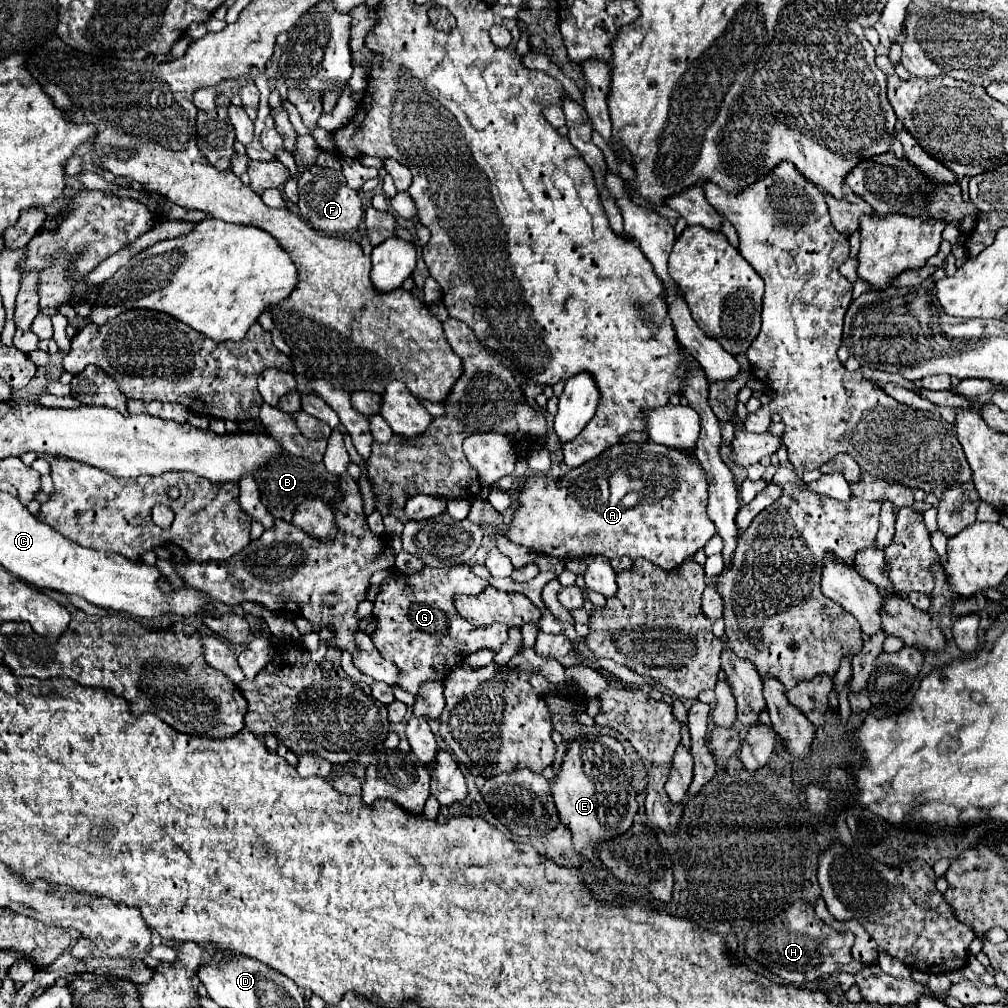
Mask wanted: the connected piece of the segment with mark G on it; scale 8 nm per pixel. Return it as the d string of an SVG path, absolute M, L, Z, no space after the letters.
M464 563L464 565L452 565L452 567L430 567L430 565L424 565L420 573L412 573L412 575L404 575L404 573L400 573L398 569L392 569L392 571L390 571L390 575L388 575L388 577L384 579L384 583L380 585L380 593L376 595L376 601L374 601L372 615L374 615L374 619L376 619L376 631L374 631L370 637L372 637L374 645L376 645L376 649L382 653L382 657L384 657L384 659L390 659L390 661L400 669L398 685L400 685L402 689L406 689L406 691L410 691L410 693L418 693L418 687L420 687L424 681L428 681L428 679L440 679L440 681L442 681L442 679L448 675L448 671L450 671L454 665L462 663L470 653L474 653L474 651L478 651L478 649L484 649L484 647L488 647L488 649L500 649L500 645L506 641L506 635L504 635L504 639L498 639L498 643L496 643L496 627L474 629L466 619L462 619L462 617L456 613L456 609L454 609L454 605L452 605L452 595L454 595L454 593L470 593L470 595L472 595L472 593L480 593L486 585L488 585L488 581L476 577L476 575L472 573L472 567L466 565L466 563Z

